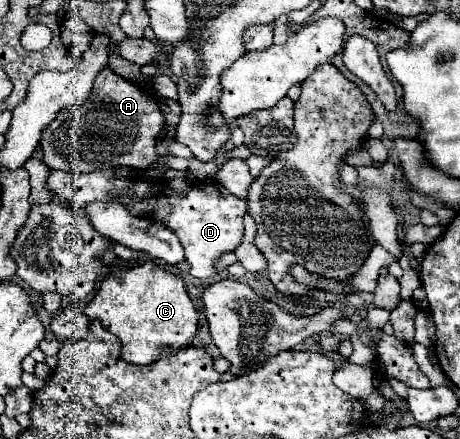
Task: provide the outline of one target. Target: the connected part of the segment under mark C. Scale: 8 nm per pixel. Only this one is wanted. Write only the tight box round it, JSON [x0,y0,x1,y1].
[84,262,198,364]

